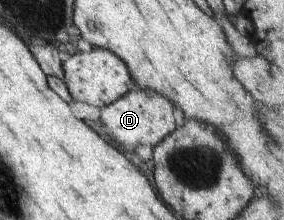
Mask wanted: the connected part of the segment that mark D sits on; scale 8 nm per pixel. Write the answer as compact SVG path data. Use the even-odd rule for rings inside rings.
M139 88L124 94L117 102L100 108L100 120L109 131L109 136L127 152L135 150L140 144L153 148L175 130L173 106L159 93Z

